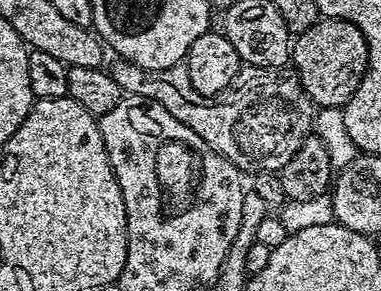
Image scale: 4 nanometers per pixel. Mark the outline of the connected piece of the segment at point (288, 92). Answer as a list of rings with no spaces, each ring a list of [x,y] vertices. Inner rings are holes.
[[[247,66],[240,69],[233,84],[229,84],[229,88],[207,98],[207,108],[195,106],[197,96],[193,96],[185,104],[169,104],[169,112],[173,112],[173,116],[177,116],[181,124],[193,128],[193,132],[197,132],[197,136],[201,136],[201,140],[205,140],[209,148],[213,148],[221,156],[228,158],[240,172],[248,172],[247,170],[253,170],[252,172],[282,171],[283,166],[289,164],[293,156],[297,156],[303,143],[312,137],[317,107],[299,83],[298,77],[271,77],[275,76],[265,76],[264,71],[257,66]]]

